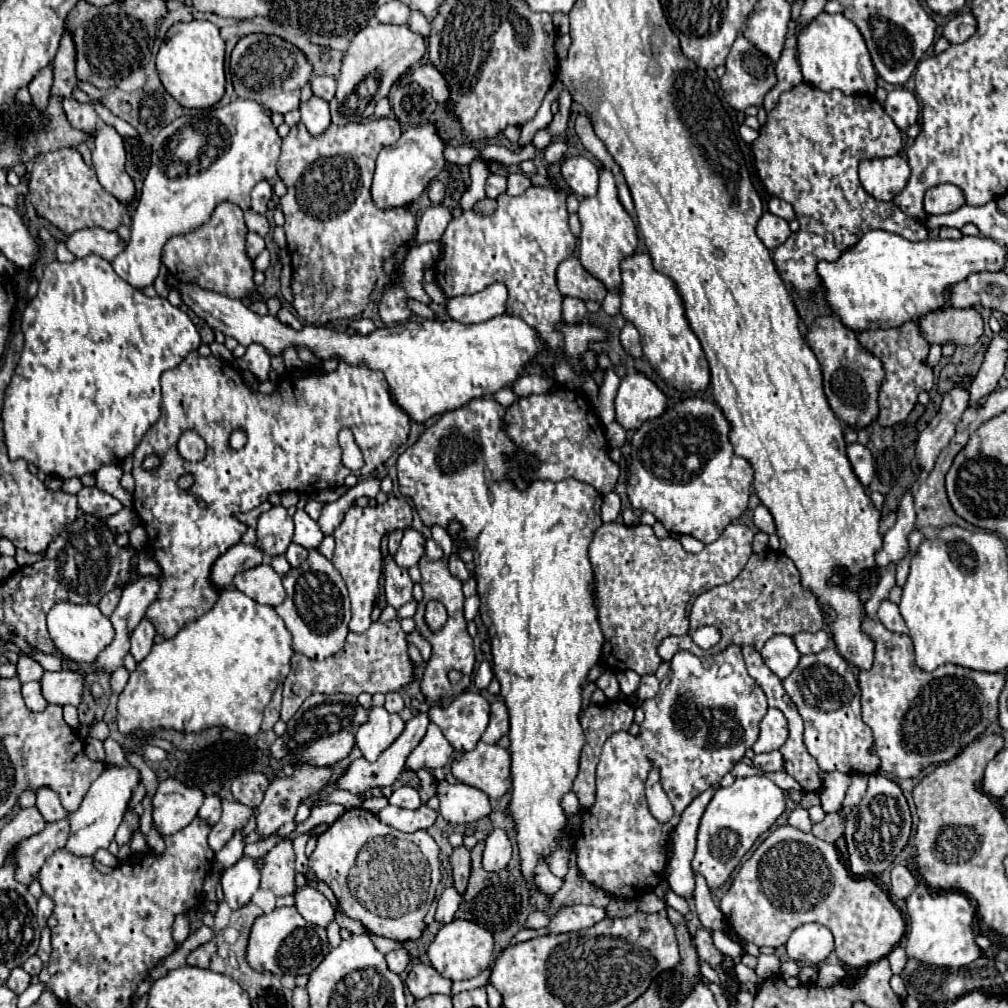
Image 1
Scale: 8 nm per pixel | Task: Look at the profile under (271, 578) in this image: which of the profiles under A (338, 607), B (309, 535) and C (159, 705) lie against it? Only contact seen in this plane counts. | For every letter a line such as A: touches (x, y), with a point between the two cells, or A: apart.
A: touches (285, 592)
B: apart
C: touches (251, 597)

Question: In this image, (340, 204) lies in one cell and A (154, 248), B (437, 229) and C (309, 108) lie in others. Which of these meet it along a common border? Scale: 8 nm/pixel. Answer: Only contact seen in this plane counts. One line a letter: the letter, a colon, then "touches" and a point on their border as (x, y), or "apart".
A: touches (278, 159)
B: touches (416, 232)
C: touches (313, 133)

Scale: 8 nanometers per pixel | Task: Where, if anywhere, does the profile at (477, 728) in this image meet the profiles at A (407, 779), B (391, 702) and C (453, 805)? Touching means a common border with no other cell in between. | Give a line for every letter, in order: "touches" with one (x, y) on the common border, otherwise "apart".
A: apart
B: apart
C: apart

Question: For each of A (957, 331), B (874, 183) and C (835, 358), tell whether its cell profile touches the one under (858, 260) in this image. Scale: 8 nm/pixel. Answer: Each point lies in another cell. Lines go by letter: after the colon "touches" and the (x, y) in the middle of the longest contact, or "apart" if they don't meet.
A: touches (931, 311)
B: apart
C: touches (844, 325)

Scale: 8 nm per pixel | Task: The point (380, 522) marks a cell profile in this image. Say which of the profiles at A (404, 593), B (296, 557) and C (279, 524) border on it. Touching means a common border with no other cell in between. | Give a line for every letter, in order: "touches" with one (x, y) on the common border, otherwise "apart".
A: touches (381, 575)
B: apart
C: apart

